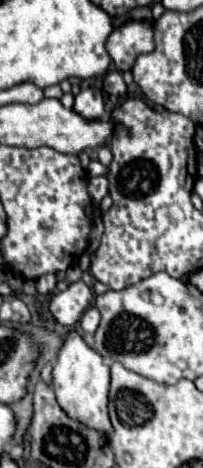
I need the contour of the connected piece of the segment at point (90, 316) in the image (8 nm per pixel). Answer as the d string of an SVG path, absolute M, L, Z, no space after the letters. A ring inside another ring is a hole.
M89 307L89 309L83 313L83 317L81 317L81 327L83 327L83 331L85 331L87 335L93 335L95 329L97 329L97 325L99 325L99 321L101 321L101 315L99 315L97 307Z

